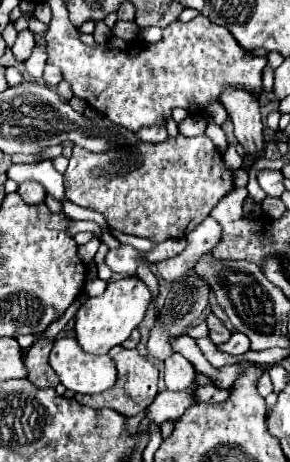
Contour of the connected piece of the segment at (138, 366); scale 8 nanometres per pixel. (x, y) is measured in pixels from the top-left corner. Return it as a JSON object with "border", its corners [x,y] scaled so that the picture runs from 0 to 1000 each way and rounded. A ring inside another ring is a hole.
{"border":[[[393,751],[379,755],[379,773],[393,777],[400,794],[407,794],[407,829],[379,842],[359,846],[345,855],[262,855],[262,868],[324,885],[352,885],[352,881],[379,881],[434,903],[462,903],[469,894],[497,890],[524,868],[531,855],[545,851],[545,794],[497,768],[483,768],[476,755],[428,755],[428,751]]]}

